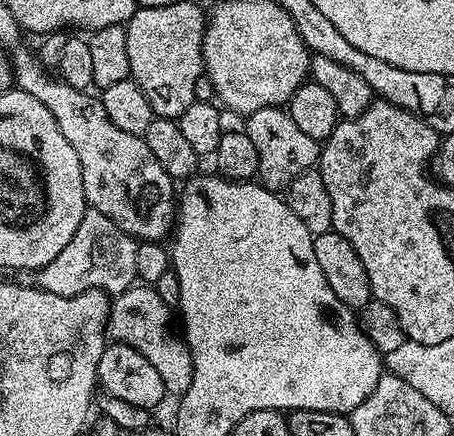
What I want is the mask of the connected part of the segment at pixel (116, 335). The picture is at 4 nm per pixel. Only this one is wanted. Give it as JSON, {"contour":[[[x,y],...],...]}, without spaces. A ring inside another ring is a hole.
{"contour":[[[133,284],[117,295],[110,304],[108,334],[114,342],[136,348],[136,352],[140,352],[140,356],[160,372],[167,395],[181,396],[188,392],[188,384],[192,384],[192,356],[185,341],[174,335],[169,304],[154,290],[157,289],[150,284]]]}

